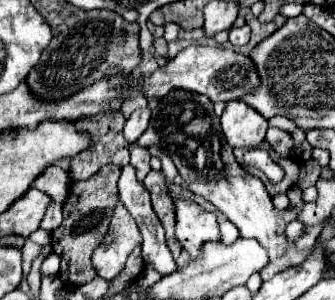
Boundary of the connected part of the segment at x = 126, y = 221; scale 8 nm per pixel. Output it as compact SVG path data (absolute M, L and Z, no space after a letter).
M117 202L109 224L109 232L103 238L103 244L99 244L93 252L93 268L97 276L113 280L125 268L127 256L139 244L141 244L141 234L135 220L125 210L125 206Z

